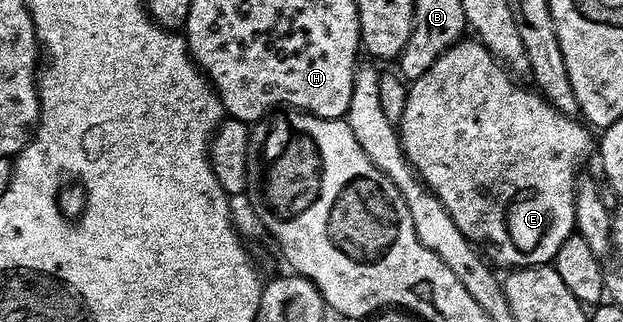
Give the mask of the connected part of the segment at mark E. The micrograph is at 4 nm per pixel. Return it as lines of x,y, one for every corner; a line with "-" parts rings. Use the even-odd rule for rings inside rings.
468,37
463,41
447,47
442,54
422,73
422,77
411,80
408,96
406,97
406,109
402,111
402,117
398,124
400,144
404,150
404,156
408,158
408,164
420,179
435,193
438,201
450,213
454,225
471,243
497,268
515,269
517,267
539,267
553,262
562,249
562,241
570,237
576,230
575,225
575,185
579,168
588,155
588,150
593,150
594,139
588,136
589,128
579,118
571,115
564,115
558,108
552,106
539,91
523,87
522,82
517,81
510,74
508,67
500,62
475,38

